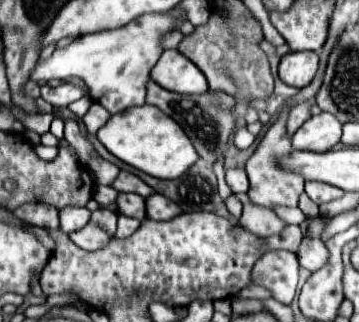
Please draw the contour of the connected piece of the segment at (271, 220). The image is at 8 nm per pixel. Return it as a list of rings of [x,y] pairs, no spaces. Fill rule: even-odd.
[[[246,193],[236,195],[243,205],[243,215],[241,215],[241,227],[259,235],[259,237],[271,237],[275,233],[281,233],[287,223],[279,219],[271,209],[263,209],[261,205],[251,205]]]

